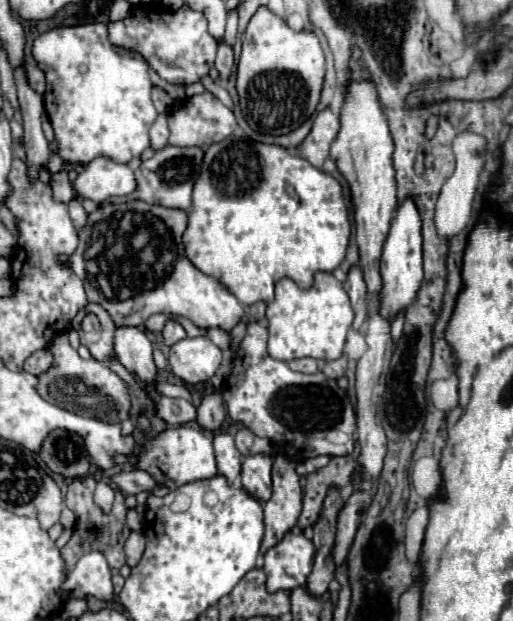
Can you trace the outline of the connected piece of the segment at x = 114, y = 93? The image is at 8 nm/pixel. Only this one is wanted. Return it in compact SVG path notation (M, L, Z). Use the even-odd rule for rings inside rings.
M82 24L82 26L70 26L70 28L54 28L50 32L44 32L40 34L36 40L34 40L34 46L32 46L32 54L36 58L36 62L44 62L48 68L46 68L46 92L44 92L44 106L46 106L46 114L50 118L50 124L54 128L54 134L56 134L56 140L58 140L58 150L60 150L60 158L70 162L70 164L80 164L80 166L88 166L96 156L108 156L120 164L128 164L132 158L138 158L148 146L150 146L150 140L148 140L148 130L152 126L152 122L156 120L158 112L150 100L150 90L152 90L152 80L150 80L150 74L148 74L148 64L140 58L140 56L120 56L116 54L114 50L114 44L110 44L108 40L108 30L106 30L106 24Z

